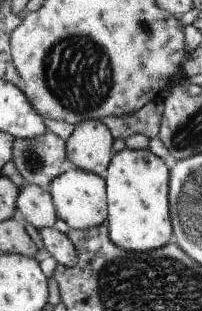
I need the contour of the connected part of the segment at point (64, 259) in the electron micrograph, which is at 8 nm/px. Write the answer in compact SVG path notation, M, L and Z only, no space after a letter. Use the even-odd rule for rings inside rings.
M54 226L42 228L39 232L43 239L45 255L54 257L58 264L66 267L72 267L78 262L78 251L68 235Z

